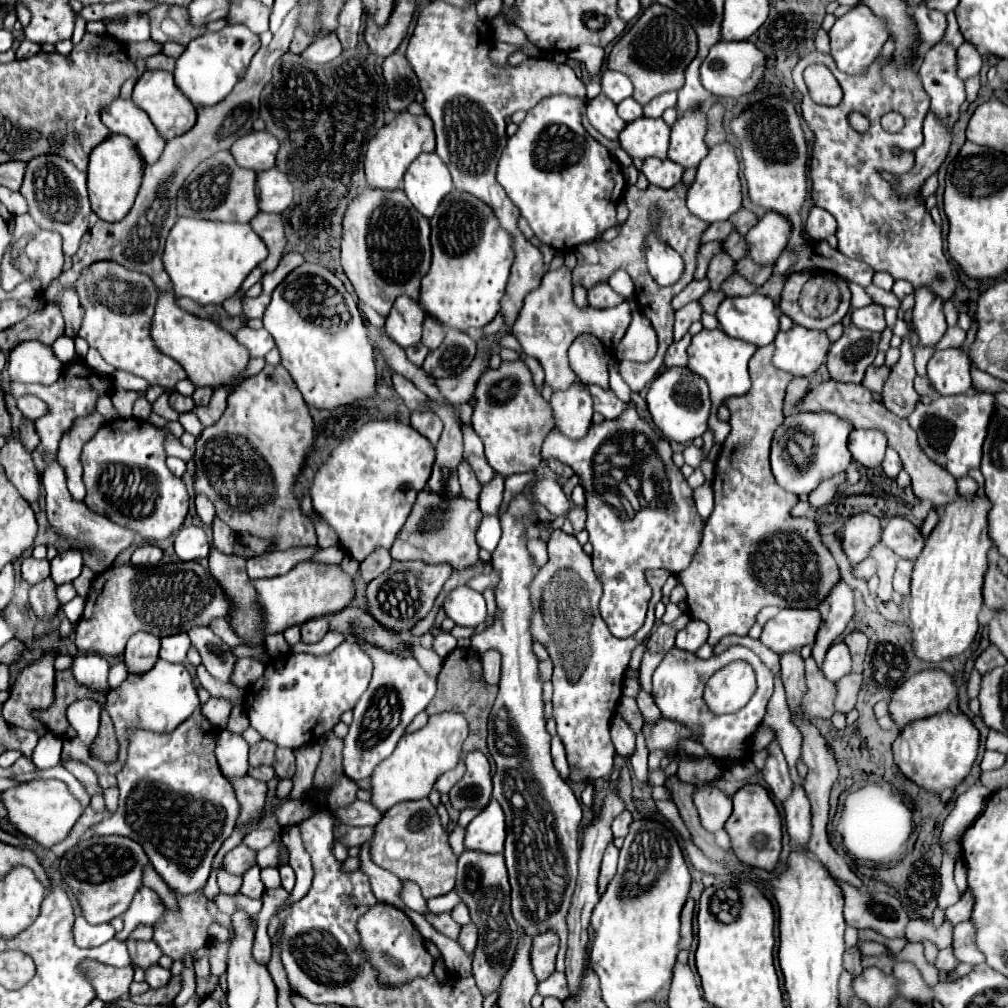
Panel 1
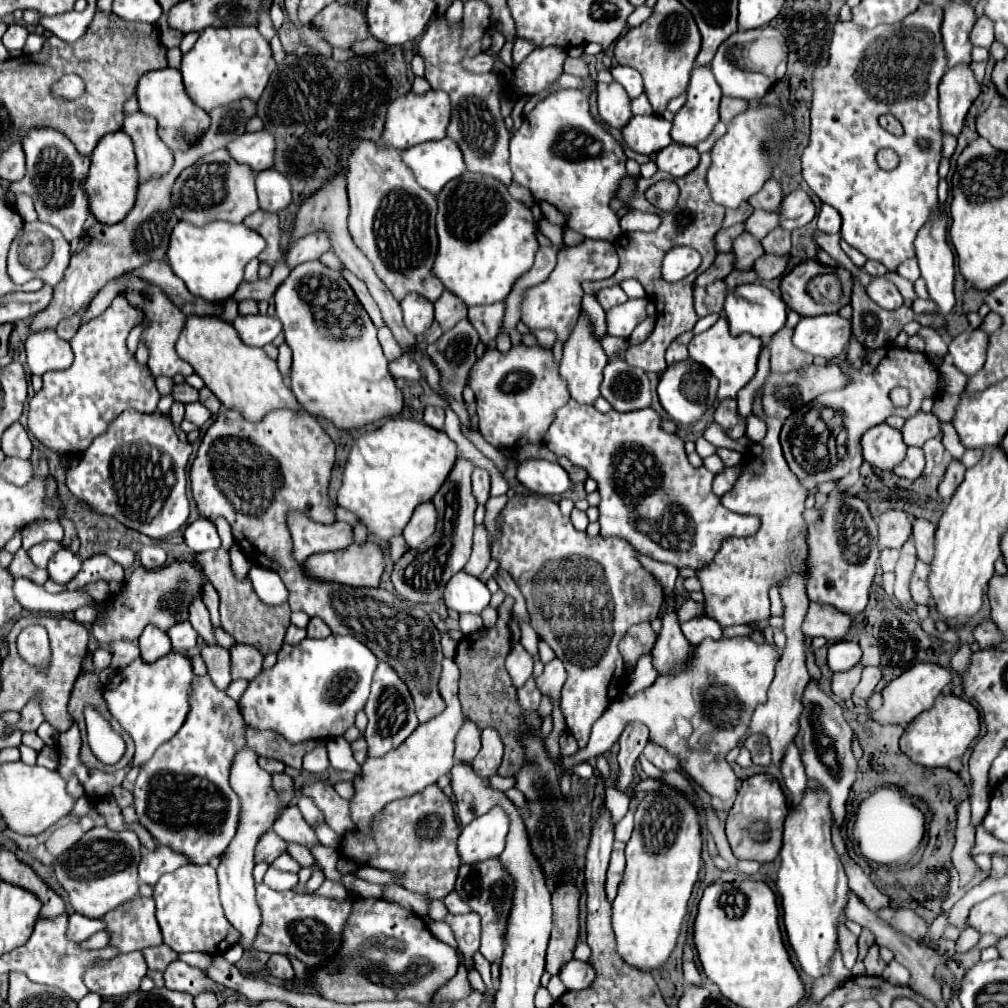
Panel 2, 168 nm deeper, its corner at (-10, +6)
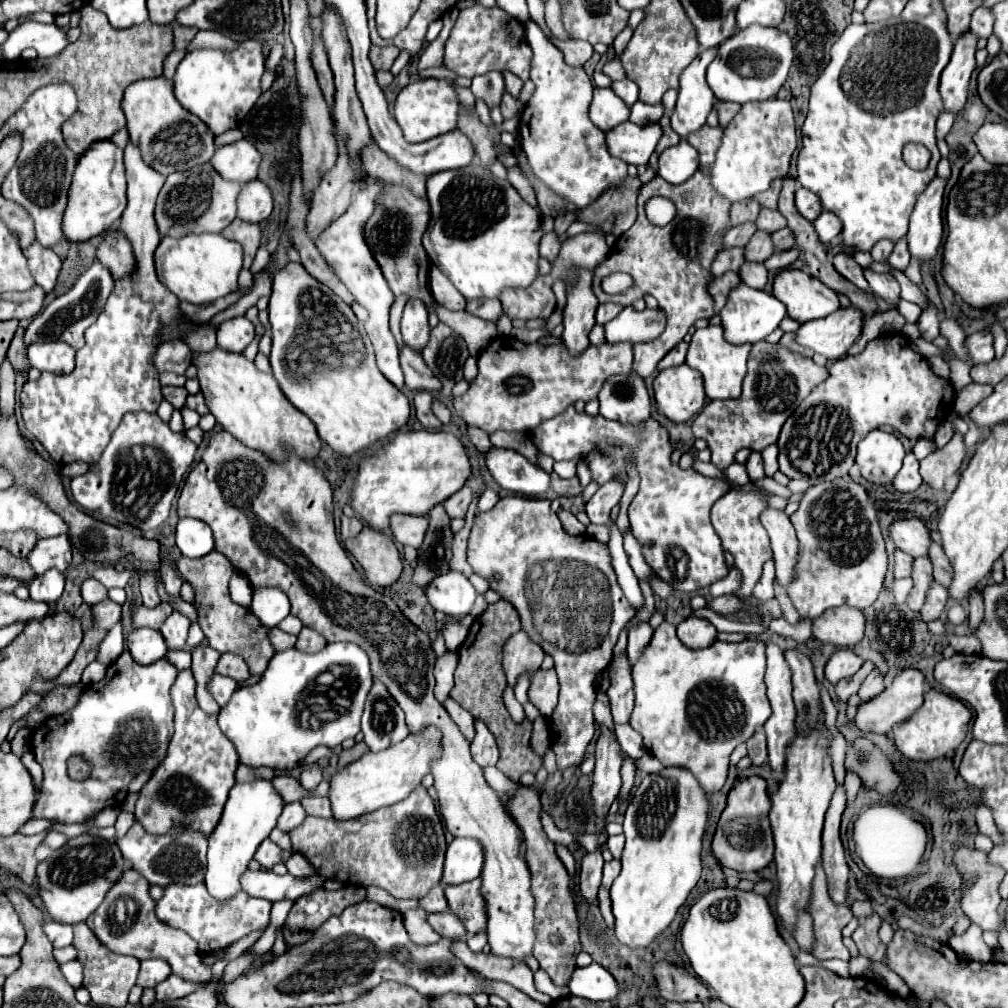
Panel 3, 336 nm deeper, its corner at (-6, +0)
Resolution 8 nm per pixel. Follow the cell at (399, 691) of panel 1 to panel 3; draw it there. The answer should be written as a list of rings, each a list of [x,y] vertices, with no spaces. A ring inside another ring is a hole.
[[[375,680],[369,690],[361,718],[361,730],[371,752],[381,752],[409,736],[403,710],[395,702],[395,698],[391,698],[387,686],[379,680]]]

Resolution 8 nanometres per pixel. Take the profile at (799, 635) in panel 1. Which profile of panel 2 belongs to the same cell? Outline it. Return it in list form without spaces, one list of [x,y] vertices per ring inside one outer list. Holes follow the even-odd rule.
[[[811,602],[801,628],[803,634],[811,638],[823,636],[827,640],[843,640],[851,626],[853,626],[851,614],[843,614],[841,610],[835,610],[835,606],[829,604]]]

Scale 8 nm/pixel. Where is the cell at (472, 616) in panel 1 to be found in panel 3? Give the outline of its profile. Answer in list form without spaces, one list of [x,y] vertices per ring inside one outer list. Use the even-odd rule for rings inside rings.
[[[447,572],[445,576],[437,576],[435,584],[427,588],[427,600],[435,610],[445,612],[447,616],[461,618],[471,614],[477,592],[471,582],[461,572]]]

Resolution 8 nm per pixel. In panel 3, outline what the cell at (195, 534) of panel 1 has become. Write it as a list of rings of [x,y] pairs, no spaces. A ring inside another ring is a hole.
[[[181,518],[175,534],[177,534],[177,548],[187,558],[201,558],[213,550],[213,532],[201,520]]]

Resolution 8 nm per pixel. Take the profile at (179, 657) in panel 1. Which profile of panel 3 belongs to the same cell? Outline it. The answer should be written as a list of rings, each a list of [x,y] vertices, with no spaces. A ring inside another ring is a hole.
[[[173,612],[161,626],[161,634],[169,646],[169,650],[183,650],[187,632],[189,632],[189,618],[183,616],[181,612]]]

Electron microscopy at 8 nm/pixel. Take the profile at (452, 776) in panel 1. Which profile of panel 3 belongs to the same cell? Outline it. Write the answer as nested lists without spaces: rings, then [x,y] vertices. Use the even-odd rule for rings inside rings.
[[[451,698],[443,704],[445,708],[447,708],[447,712],[449,712],[449,716],[451,716],[451,720],[459,726],[459,730],[463,732],[463,736],[465,736],[465,740],[467,742],[471,742],[473,738],[475,738],[475,726],[473,726],[473,716],[467,712],[467,710],[463,710],[459,704],[455,704]]]

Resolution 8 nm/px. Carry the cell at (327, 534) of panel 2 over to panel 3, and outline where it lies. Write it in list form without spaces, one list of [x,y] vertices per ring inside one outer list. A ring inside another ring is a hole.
[[[341,516],[341,522],[343,522],[343,532],[341,532],[341,540],[343,542],[349,540],[349,538],[355,538],[361,532],[361,528],[363,528],[363,524],[357,518]]]

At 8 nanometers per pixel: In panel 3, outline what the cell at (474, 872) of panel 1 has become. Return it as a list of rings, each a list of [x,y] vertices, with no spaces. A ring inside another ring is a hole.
[[[481,878],[457,886],[445,886],[445,894],[449,910],[463,920],[471,936],[487,930],[487,902],[481,894]]]

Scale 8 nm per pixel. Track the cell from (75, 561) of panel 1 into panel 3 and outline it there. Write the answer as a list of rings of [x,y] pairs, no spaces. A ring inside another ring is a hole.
[[[51,568],[51,570],[47,570],[45,574],[35,576],[35,578],[29,582],[27,588],[29,588],[33,600],[55,602],[55,600],[63,594],[65,576],[63,576],[57,568]]]

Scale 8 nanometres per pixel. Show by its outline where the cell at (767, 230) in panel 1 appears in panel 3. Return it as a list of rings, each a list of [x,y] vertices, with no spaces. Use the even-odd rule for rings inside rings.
[[[799,188],[795,192],[795,206],[797,206],[799,214],[809,222],[813,222],[823,210],[821,204],[819,204],[819,198],[813,192],[807,192],[805,188]]]

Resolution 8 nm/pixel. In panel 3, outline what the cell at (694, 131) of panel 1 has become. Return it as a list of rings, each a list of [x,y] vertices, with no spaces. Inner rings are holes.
[[[717,48],[711,52],[699,52],[699,56],[683,70],[679,98],[671,116],[671,128],[685,140],[689,134],[701,130],[715,104],[715,96],[705,80],[707,66],[717,56]]]

